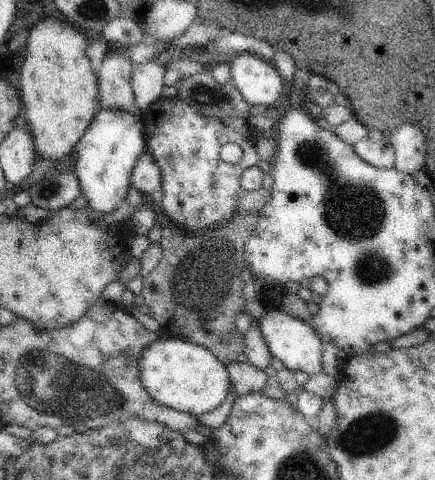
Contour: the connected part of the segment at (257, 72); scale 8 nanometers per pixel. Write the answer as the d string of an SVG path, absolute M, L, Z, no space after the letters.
M246 51L237 54L229 64L231 81L251 105L268 107L280 97L283 89L282 77L269 59Z

